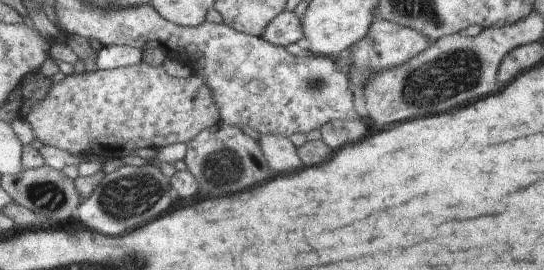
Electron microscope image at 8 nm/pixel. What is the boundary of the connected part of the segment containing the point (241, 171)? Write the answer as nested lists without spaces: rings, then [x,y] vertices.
[[[219,121],[215,126],[201,131],[187,146],[188,153],[184,160],[188,170],[198,180],[202,197],[232,195],[274,177],[261,143],[246,135],[240,126]]]

